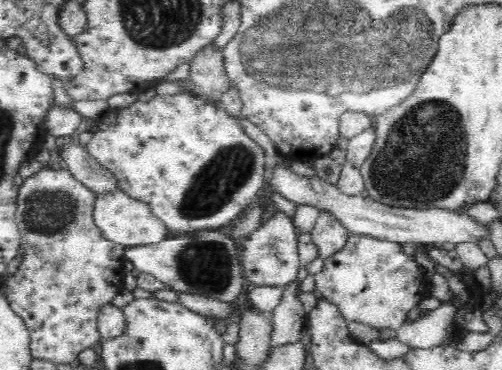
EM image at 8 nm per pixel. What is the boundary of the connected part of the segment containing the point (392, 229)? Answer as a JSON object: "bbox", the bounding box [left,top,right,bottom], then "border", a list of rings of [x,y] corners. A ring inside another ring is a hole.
{"bbox":[271,164,485,246],"border":[[[284,164],[275,166],[272,172],[271,184],[281,196],[292,204],[304,204],[315,208],[319,213],[327,212],[351,234],[366,235],[377,239],[388,239],[403,244],[409,242],[417,246],[427,243],[443,243],[446,246],[460,241],[475,241],[478,235],[485,232],[482,224],[472,222],[456,210],[443,208],[416,208],[390,206],[361,194],[346,194],[336,185],[322,181],[316,176],[304,177],[298,175]]]}

